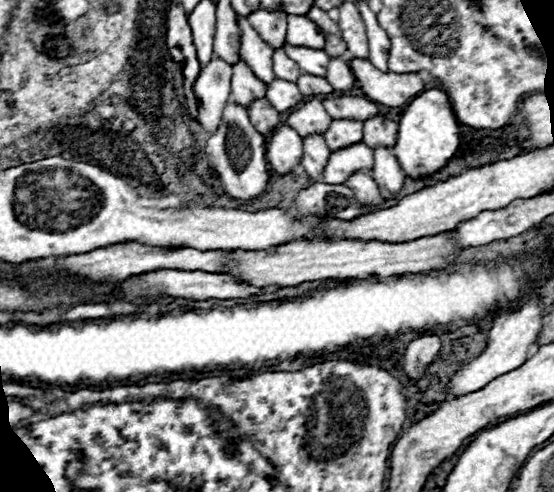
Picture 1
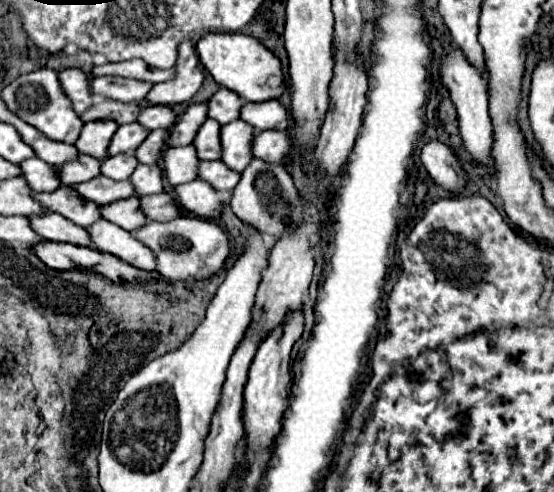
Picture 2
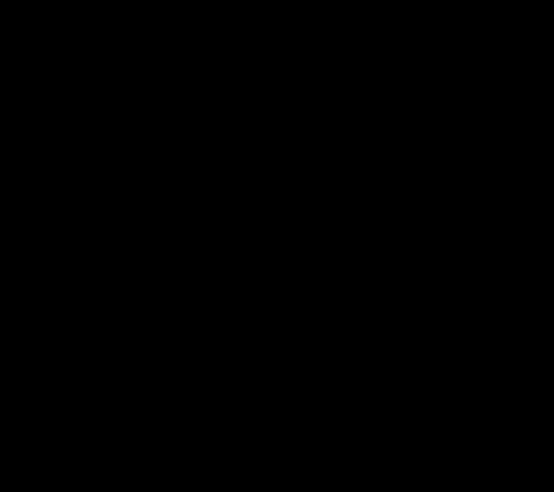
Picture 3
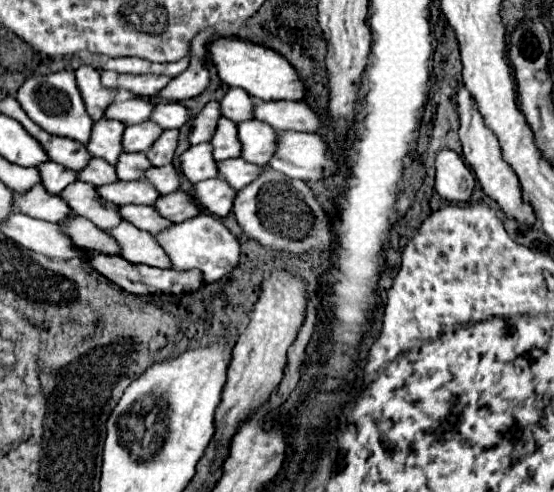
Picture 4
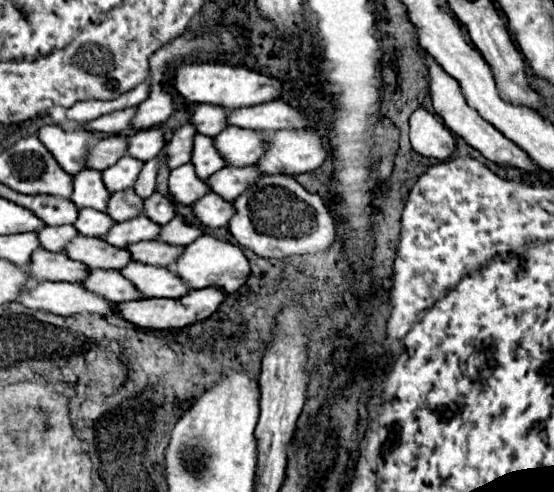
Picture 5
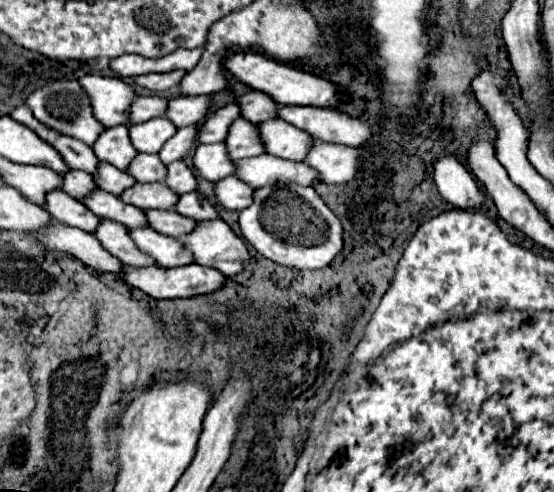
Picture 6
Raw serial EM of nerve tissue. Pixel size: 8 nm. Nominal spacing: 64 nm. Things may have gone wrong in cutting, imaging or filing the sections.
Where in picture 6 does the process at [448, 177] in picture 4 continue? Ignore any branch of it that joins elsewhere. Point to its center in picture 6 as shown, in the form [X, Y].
[457, 185]

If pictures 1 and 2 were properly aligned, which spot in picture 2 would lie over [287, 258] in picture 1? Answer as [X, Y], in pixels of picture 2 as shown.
[292, 242]

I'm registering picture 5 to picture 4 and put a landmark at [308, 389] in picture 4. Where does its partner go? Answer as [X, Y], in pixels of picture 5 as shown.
[344, 376]

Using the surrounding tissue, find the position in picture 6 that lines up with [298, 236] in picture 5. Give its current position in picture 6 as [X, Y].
[300, 242]

